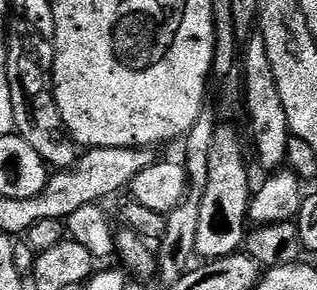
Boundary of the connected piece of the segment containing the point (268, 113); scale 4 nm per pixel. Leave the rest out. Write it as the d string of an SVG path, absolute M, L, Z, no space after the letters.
M260 34L249 37L247 47L243 52L243 84L245 80L245 108L249 111L249 124L253 127L251 148L257 151L257 160L268 170L277 170L289 159L289 142L291 133L287 122L287 110L283 110L283 98L279 98L279 85L275 83L275 70L271 70L271 57L267 55L267 42Z

